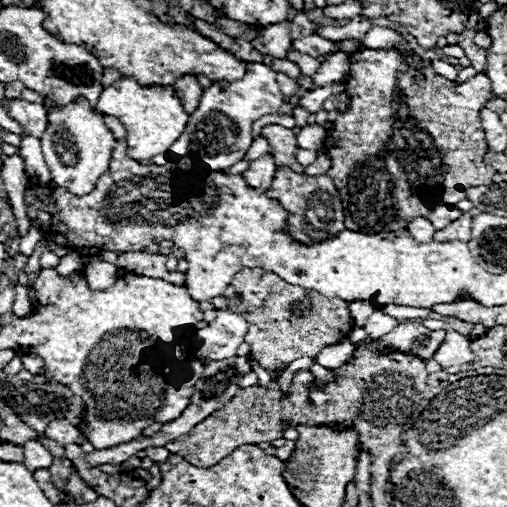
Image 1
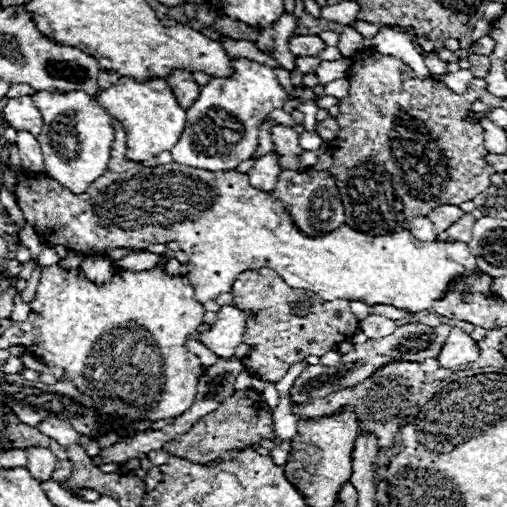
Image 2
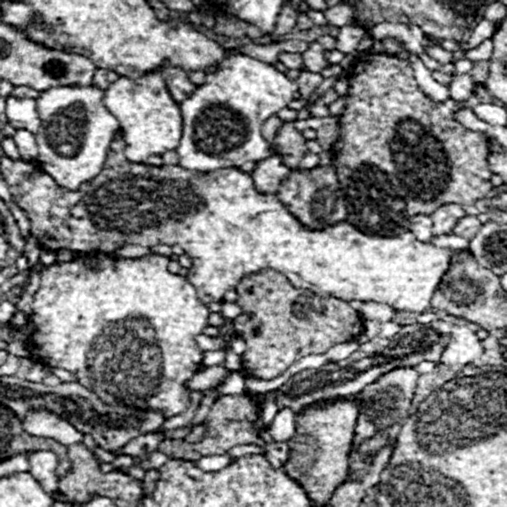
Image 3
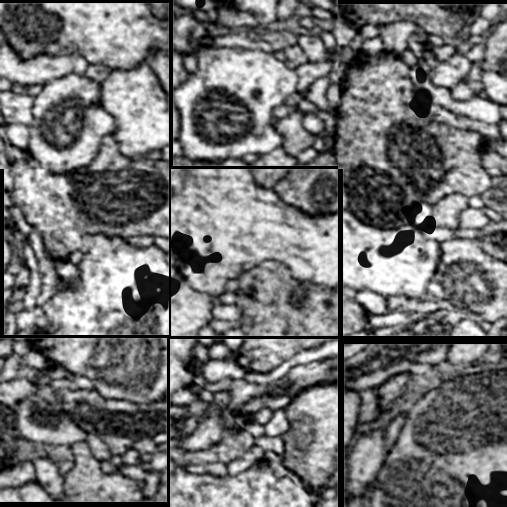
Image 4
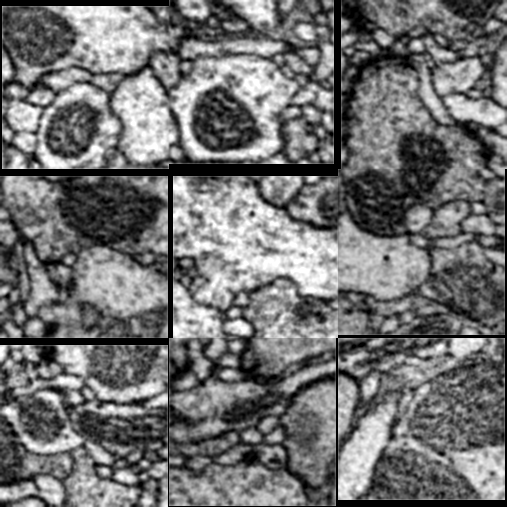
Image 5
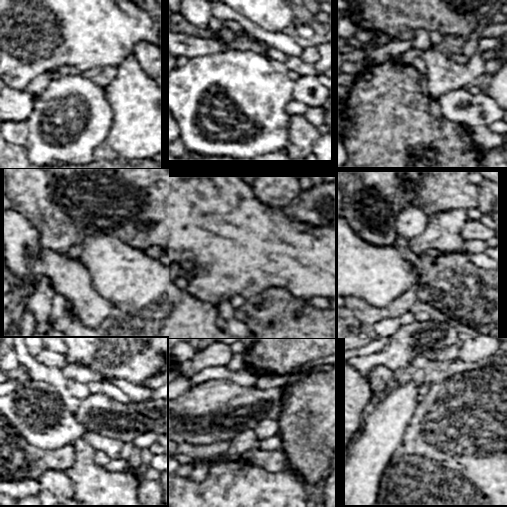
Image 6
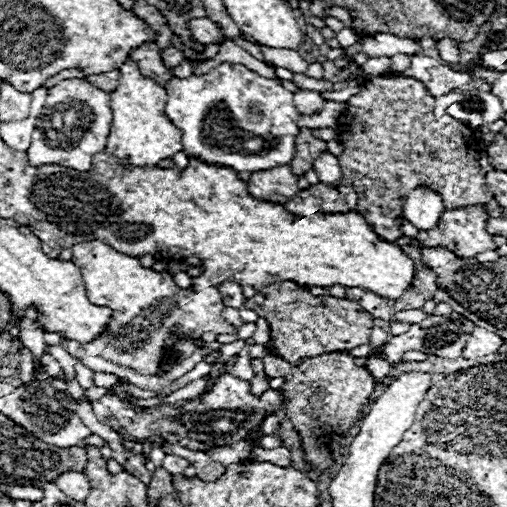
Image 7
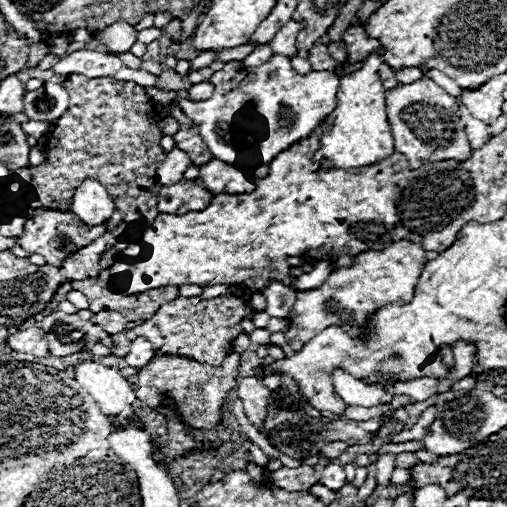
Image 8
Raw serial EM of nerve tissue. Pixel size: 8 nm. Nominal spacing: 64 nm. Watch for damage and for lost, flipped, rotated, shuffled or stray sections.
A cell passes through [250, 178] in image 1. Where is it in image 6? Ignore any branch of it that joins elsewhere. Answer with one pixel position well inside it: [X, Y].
[278, 188]

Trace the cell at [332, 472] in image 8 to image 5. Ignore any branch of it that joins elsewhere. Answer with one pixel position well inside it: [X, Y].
[162, 469]

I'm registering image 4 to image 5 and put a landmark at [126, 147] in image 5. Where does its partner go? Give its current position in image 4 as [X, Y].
[119, 138]

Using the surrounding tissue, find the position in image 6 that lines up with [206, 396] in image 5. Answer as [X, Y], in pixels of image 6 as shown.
[205, 397]

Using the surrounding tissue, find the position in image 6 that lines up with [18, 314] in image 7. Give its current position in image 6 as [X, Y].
[28, 307]

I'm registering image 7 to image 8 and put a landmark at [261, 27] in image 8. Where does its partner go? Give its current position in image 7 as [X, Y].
[242, 35]

